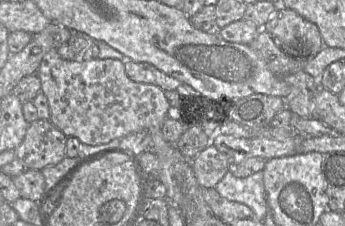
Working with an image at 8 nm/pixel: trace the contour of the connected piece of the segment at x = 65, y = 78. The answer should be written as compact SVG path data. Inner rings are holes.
M51 49L45 54L37 75L41 81L41 92L49 102L49 121L66 137L76 137L86 145L101 145L131 133L148 131L151 150L147 151L152 151L157 156L160 163L159 180L167 189L166 199L179 210L179 205L186 196L186 181L182 184L175 179L174 164L185 162L185 157L162 134L163 123L173 112L160 87L132 81L121 60L66 60L59 55L57 49Z

